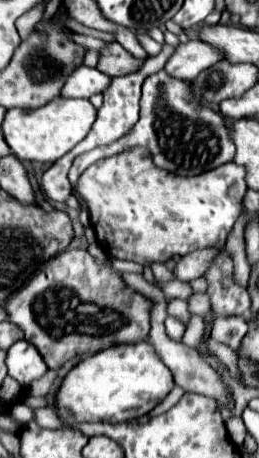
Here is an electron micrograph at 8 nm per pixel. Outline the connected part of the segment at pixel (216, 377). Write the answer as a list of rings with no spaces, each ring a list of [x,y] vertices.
[[[123,273],[123,279],[133,285],[133,289],[139,289],[141,293],[147,293],[147,297],[155,297],[155,317],[151,317],[151,333],[149,333],[149,343],[157,347],[157,353],[159,357],[163,359],[163,363],[173,371],[173,377],[175,377],[175,383],[181,385],[185,391],[195,391],[199,395],[205,395],[205,397],[211,397],[215,399],[219,405],[227,407],[229,405],[229,393],[225,391],[223,383],[221,383],[221,375],[211,367],[207,365],[201,355],[197,353],[197,349],[193,347],[187,347],[185,343],[179,343],[179,341],[173,341],[167,331],[165,331],[165,317],[167,317],[167,309],[163,309],[163,291],[159,289],[159,285],[147,281],[143,277],[143,273]]]

